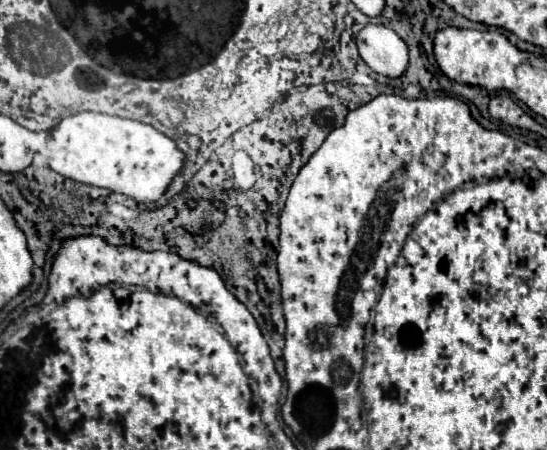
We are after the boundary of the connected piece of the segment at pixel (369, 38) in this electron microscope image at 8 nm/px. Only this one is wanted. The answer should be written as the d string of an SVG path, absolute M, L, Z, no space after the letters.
M367 24L355 38L363 62L377 74L399 78L407 70L405 42L383 24Z

